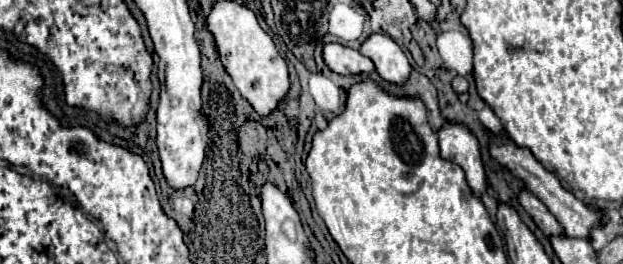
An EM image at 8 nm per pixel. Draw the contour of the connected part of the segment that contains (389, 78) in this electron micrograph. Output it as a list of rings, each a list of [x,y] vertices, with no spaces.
[[[375,33],[371,35],[359,49],[365,57],[369,57],[375,67],[377,73],[381,75],[381,79],[385,79],[387,83],[393,85],[403,85],[409,79],[411,73],[411,65],[405,57],[405,53],[401,51],[401,47],[383,33]]]

